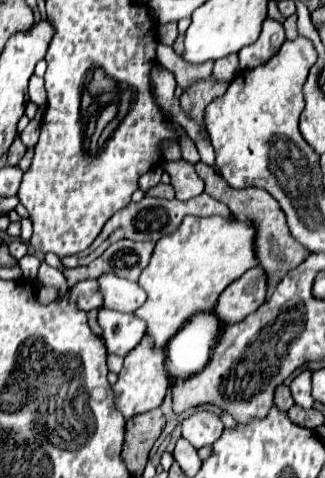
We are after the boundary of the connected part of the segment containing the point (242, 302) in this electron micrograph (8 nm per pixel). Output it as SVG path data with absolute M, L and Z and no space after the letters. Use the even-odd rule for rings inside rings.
M261 267L249 269L245 277L239 277L225 289L219 297L219 303L215 307L215 315L221 319L223 325L237 323L245 319L249 313L259 309L267 297L267 277Z

